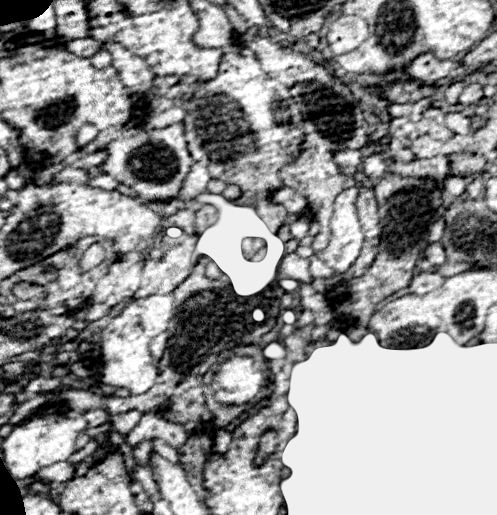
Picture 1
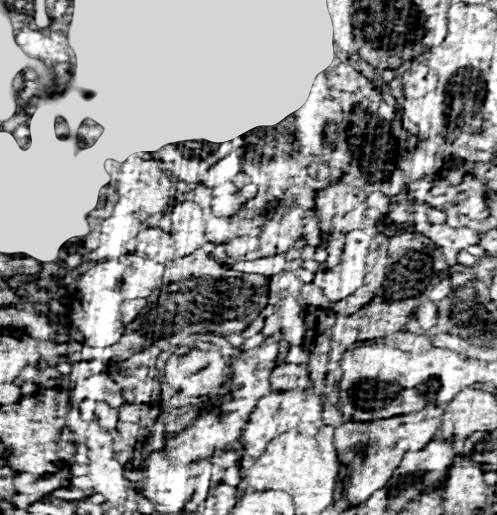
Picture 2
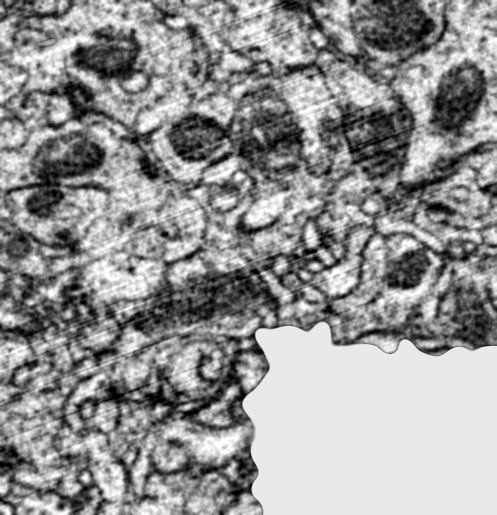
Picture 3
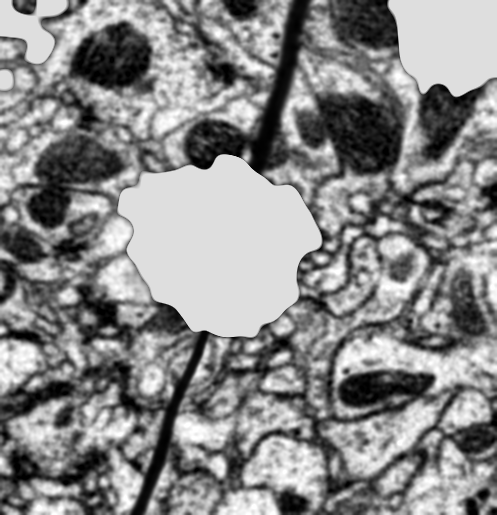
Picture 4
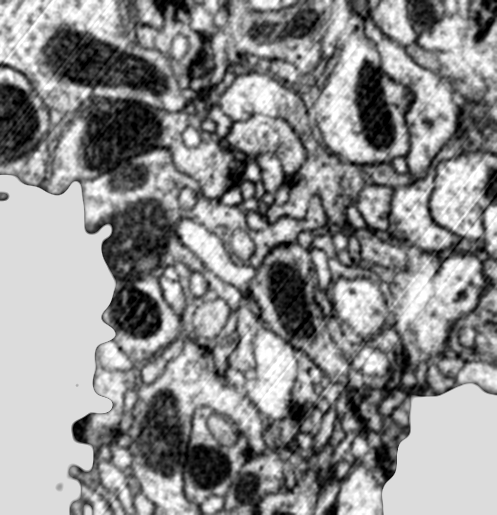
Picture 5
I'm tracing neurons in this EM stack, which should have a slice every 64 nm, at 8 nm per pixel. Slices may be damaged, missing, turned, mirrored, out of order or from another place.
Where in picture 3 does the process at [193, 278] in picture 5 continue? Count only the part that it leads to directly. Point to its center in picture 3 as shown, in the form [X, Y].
[221, 203]

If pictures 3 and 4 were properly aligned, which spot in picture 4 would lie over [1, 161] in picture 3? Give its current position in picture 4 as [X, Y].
[6, 163]

